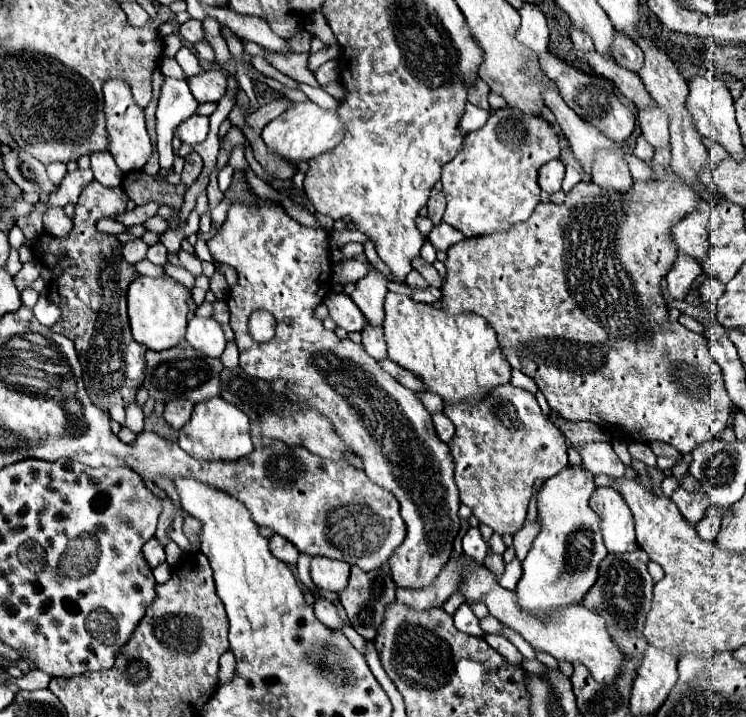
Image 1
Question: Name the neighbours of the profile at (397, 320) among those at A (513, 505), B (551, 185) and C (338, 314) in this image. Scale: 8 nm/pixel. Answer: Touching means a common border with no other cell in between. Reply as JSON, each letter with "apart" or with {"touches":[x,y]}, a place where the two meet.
{"A":{"touches":[480,400]},"B":"apart","C":"apart"}

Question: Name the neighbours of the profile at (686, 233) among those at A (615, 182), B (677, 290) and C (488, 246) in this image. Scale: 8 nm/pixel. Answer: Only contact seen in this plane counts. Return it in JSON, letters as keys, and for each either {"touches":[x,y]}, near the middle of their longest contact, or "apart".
{"A":"apart","B":{"touches":[691,256]},"C":{"touches":[679,221]}}

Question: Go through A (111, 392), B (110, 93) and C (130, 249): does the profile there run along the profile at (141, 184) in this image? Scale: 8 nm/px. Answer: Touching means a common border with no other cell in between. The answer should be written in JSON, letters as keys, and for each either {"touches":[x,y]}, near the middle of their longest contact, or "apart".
{"A":{"touches":[125,193]},"B":{"touches":[132,171]},"C":"apart"}

